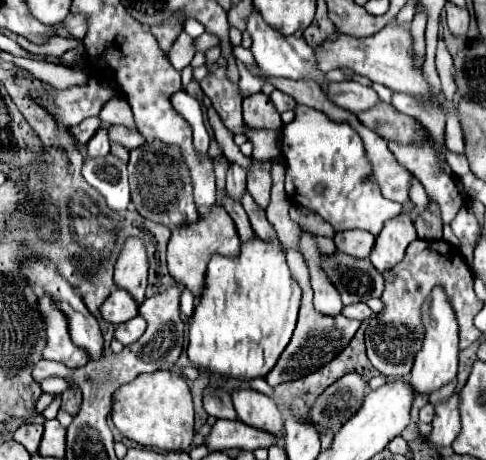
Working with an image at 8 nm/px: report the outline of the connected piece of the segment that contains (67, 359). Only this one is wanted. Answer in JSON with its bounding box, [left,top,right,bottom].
[40,296,90,368]

